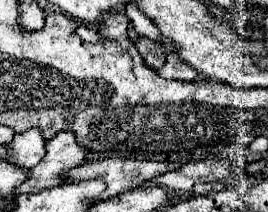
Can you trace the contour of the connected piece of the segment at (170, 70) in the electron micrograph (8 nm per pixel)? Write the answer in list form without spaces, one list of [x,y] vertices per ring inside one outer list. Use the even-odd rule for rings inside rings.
[[[167,54],[167,62],[165,66],[159,70],[159,76],[161,78],[177,78],[177,80],[187,80],[187,82],[193,82],[197,80],[199,72],[195,72],[193,66],[189,66],[187,62],[183,62],[177,54]]]

